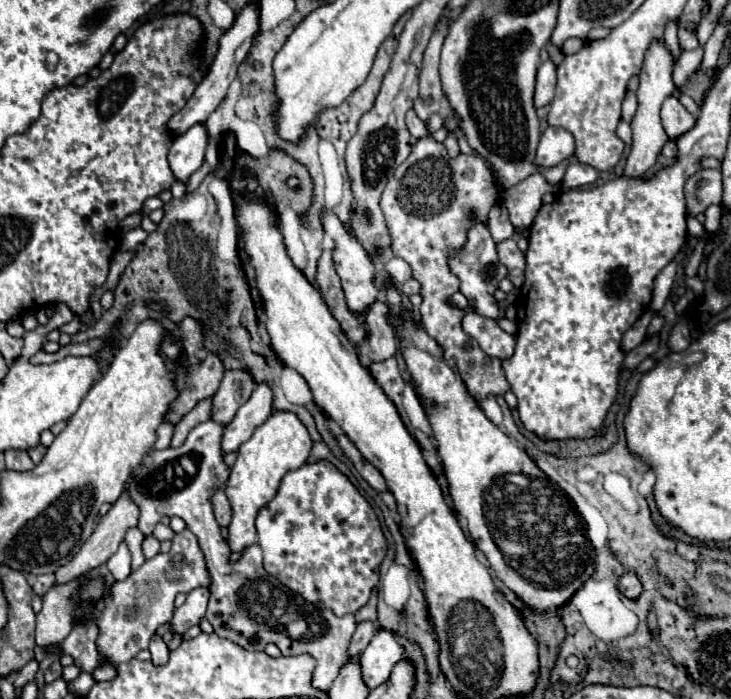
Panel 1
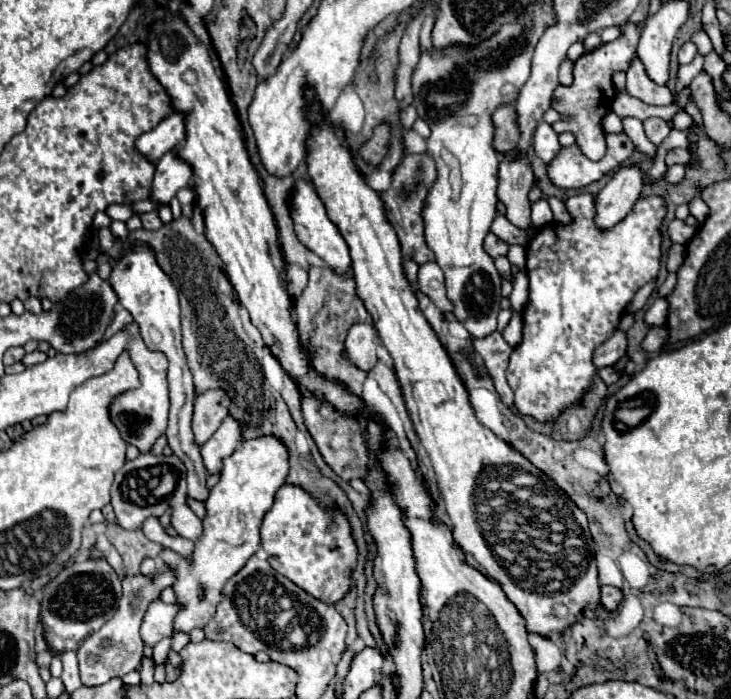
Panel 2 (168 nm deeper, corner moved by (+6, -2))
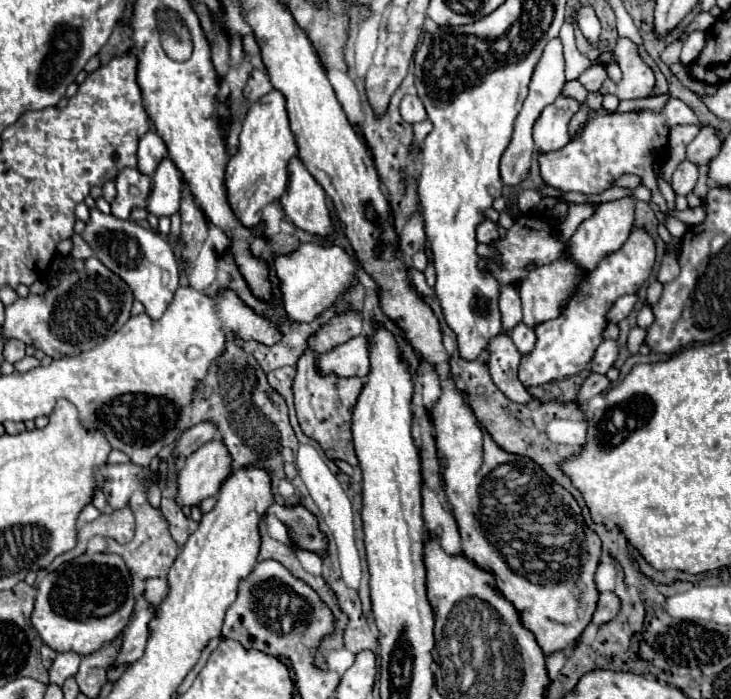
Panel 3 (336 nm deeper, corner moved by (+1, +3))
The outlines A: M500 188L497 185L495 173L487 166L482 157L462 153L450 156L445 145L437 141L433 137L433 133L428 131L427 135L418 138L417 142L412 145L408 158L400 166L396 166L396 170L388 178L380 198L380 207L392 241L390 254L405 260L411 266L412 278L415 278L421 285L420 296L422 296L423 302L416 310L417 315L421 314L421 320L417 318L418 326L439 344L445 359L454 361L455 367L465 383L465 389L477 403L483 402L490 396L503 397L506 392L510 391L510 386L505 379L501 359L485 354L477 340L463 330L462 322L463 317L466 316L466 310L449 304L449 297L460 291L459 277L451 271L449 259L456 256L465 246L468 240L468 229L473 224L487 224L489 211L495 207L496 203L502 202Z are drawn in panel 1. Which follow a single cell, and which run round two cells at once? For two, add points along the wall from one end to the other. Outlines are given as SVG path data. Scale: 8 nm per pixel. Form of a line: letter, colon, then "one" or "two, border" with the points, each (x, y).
A: one

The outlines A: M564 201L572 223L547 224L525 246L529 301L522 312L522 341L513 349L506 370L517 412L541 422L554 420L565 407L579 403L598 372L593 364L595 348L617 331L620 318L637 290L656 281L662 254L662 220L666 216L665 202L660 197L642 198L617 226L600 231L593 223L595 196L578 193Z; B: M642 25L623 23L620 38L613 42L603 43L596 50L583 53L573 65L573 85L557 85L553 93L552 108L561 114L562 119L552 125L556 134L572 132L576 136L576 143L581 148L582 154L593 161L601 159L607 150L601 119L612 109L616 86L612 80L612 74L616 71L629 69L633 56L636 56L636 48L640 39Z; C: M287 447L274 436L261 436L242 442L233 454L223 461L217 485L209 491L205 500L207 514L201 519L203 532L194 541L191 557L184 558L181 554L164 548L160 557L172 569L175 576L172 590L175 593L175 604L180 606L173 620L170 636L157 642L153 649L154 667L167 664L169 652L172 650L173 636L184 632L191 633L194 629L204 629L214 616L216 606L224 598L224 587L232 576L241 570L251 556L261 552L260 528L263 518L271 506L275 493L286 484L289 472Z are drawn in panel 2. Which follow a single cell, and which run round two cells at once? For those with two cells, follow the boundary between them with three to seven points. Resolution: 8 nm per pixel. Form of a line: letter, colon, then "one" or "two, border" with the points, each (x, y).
A: one
B: one
C: one

